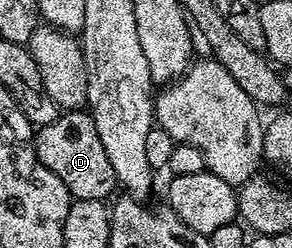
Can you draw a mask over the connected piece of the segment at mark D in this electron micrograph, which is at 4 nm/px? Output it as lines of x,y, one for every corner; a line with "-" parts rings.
65,111
55,119
55,123
40,126
33,138
33,146
39,163
63,179
70,198
105,201
114,196
113,188
116,190
119,185
115,170
107,159
106,148
99,139
92,115
87,111

